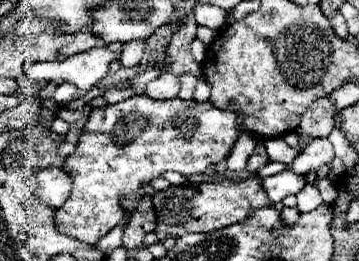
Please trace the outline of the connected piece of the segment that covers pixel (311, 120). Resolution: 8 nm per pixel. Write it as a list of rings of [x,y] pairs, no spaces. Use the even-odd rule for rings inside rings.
[[[323,97],[323,99],[317,99],[309,109],[307,113],[303,115],[303,121],[299,125],[299,133],[301,135],[309,135],[309,137],[327,137],[331,133],[331,117],[333,117],[333,103],[331,99]]]

